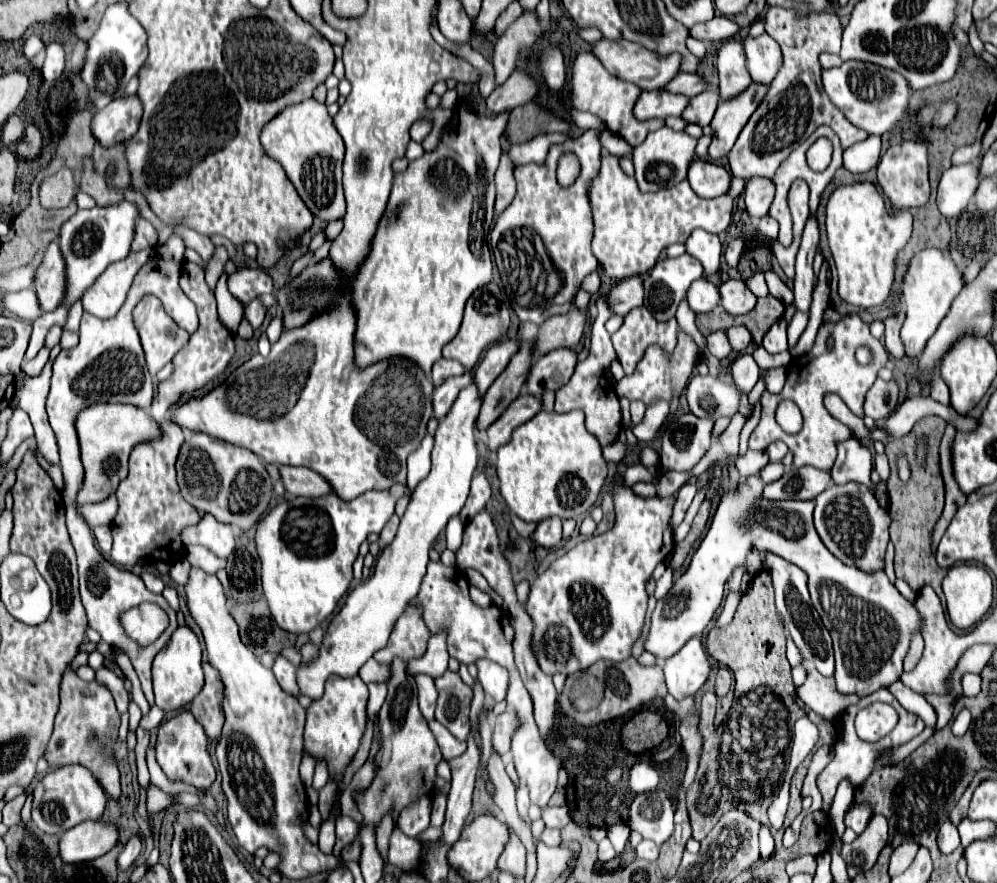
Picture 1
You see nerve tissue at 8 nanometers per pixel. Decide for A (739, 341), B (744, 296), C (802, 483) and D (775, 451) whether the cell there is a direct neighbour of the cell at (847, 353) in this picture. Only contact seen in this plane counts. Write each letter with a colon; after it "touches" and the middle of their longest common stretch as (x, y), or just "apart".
A: apart
B: apart
C: touches (812, 466)
D: touches (776, 441)

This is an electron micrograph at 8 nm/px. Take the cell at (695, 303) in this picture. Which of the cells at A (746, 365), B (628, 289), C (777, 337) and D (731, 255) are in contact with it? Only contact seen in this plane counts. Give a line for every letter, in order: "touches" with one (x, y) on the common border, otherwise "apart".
A: apart
B: apart
C: apart
D: apart

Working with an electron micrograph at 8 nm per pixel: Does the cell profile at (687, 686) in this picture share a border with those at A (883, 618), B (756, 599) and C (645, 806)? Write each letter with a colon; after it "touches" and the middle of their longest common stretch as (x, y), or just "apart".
A: touches (682, 645)
B: touches (705, 646)
C: apart

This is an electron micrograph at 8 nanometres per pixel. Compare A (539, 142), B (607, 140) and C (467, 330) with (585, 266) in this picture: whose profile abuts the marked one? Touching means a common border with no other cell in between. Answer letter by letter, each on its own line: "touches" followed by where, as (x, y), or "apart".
A: touches (548, 151)
B: touches (599, 142)
C: touches (505, 294)

